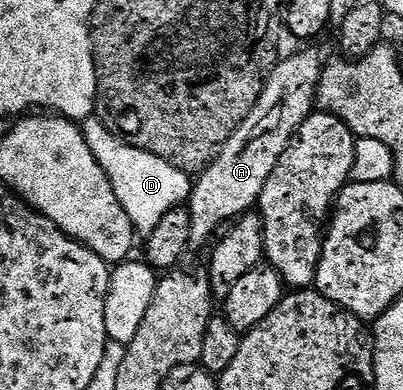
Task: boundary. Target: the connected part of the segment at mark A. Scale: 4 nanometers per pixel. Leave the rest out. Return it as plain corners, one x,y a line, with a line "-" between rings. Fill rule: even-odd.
306,50
303,54
294,54
291,58
285,58
283,57
270,73
260,92
260,100
256,100
252,112
248,112
248,116
238,125
236,132
232,132
230,139
223,144
222,151
205,170
197,175
193,183
188,199
191,247
202,246
206,241
209,243
215,237
214,229
221,222
229,223
231,220
237,220
257,207
260,192
264,184
268,184
268,176
272,176
272,168
276,168
279,156
290,145
298,126
304,124
304,120
315,109
318,78
322,75
323,59
318,59
318,54
314,50

